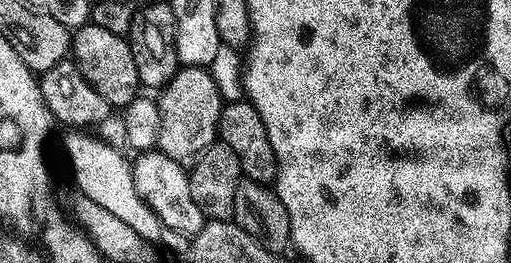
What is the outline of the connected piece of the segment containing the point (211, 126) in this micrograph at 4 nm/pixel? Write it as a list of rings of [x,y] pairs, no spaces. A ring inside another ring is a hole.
[[[185,65],[169,79],[169,83],[158,90],[157,100],[161,115],[158,152],[169,155],[178,165],[190,167],[195,160],[216,144],[219,120],[224,107],[221,91],[213,83],[210,68],[201,65]]]

